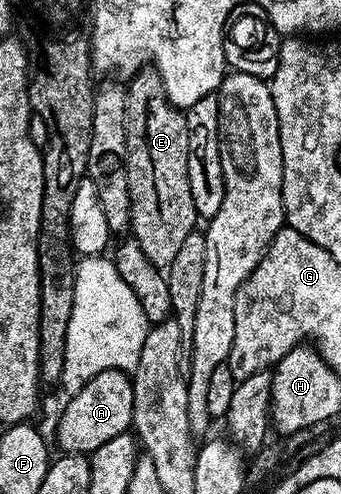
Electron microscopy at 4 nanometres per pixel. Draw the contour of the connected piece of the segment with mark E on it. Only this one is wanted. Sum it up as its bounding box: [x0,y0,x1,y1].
[125,65,198,268]

